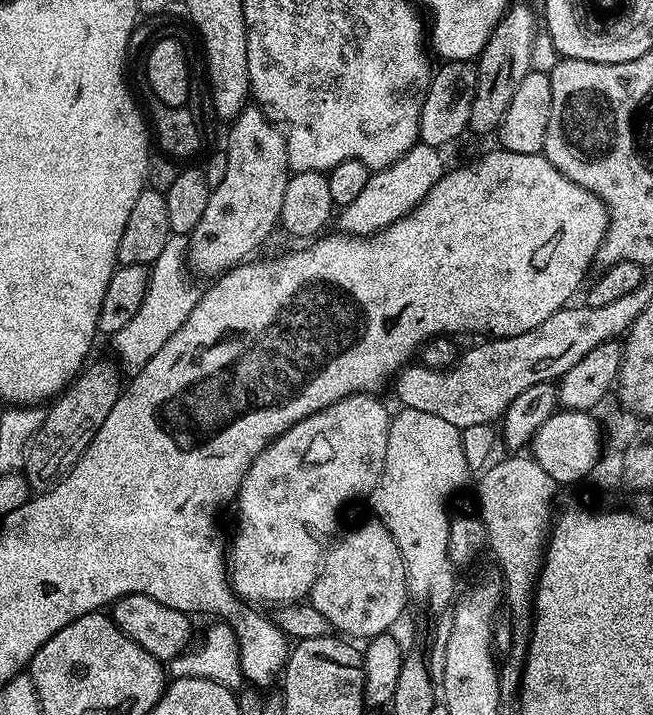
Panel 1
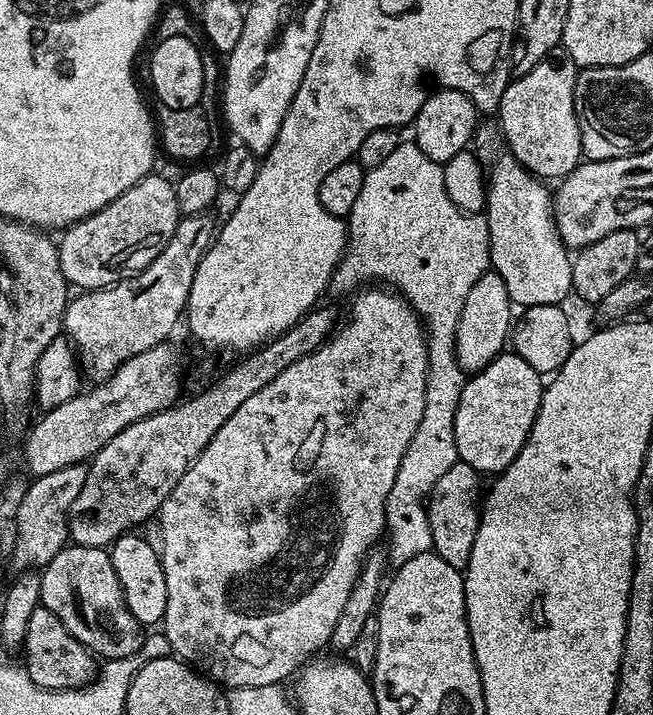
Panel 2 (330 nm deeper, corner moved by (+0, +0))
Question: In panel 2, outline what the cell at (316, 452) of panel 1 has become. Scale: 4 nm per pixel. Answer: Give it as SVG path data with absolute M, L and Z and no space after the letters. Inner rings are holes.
M380 286L365 287L363 290L357 291L351 299L352 298L352 309L348 312L349 324L346 325L345 328L343 325L335 335L325 340L324 343L321 344L316 351L311 352L309 356L306 358L298 358L298 362L286 366L286 370L282 370L282 374L278 374L278 378L274 378L274 382L269 382L267 386L262 386L262 390L258 390L258 394L254 394L246 402L242 402L242 406L238 406L238 410L234 410L234 414L230 414L230 418L223 424L222 430L218 430L218 434L214 434L214 438L210 438L206 450L202 450L202 454L198 454L198 458L188 467L186 474L182 474L178 486L174 486L174 490L170 490L170 494L162 502L158 513L158 521L160 520L158 551L160 554L160 565L162 565L164 573L166 574L166 614L162 621L162 630L170 642L173 653L175 653L179 659L183 660L185 664L199 670L203 675L211 678L217 685L223 686L225 689L241 688L242 686L270 686L271 684L280 684L284 682L284 679L286 679L288 675L291 677L305 661L315 657L317 653L319 653L316 652L319 648L325 647L327 649L329 647L332 635L334 634L334 625L342 615L342 609L346 607L346 598L350 598L350 590L354 590L356 579L360 573L360 567L364 565L364 557L373 551L375 544L372 543L374 543L379 536L381 539L382 533L385 531L384 507L386 506L386 498L390 494L390 486L394 486L394 474L398 474L398 466L402 466L402 454L406 454L406 446L410 446L410 438L414 438L414 430L418 430L418 422L422 422L422 406L426 406L428 342L420 317L417 316L414 309L408 305L407 300L405 300L403 296L397 294L395 291L385 290Z

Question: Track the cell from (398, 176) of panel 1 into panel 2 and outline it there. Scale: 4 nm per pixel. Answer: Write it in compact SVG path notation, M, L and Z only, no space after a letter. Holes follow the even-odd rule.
M415 142L400 143L378 166L367 169L362 190L354 201L354 210L350 210L346 218L348 244L344 247L344 256L334 270L330 285L332 292L351 293L361 286L379 282L403 296L426 329L426 406L422 406L422 422L418 422L418 430L414 430L414 438L410 438L410 446L406 446L406 454L402 454L402 466L398 466L398 474L394 474L394 486L390 486L384 507L386 540L388 536L386 555L389 563L396 568L410 558L418 558L418 554L433 551L426 501L438 478L458 459L454 442L454 414L458 414L458 398L462 398L466 373L460 368L456 357L455 334L466 297L474 282L489 271L492 263L488 220L479 212L464 212L454 206L453 193L448 192L448 184L444 181L444 171L437 160L426 158Z

